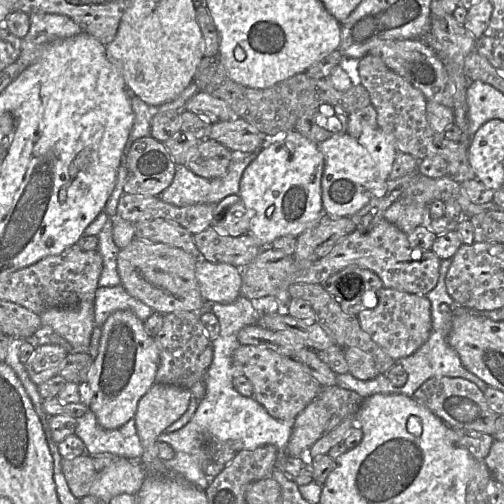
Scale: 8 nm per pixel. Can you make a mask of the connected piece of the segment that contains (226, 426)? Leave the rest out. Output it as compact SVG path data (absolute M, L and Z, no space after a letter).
M240 295L228 304L205 302L204 307L196 313L201 314L207 311L216 315L220 332L218 337L210 343L213 349L213 359L204 373L205 396L199 401L190 422L175 432L164 432L159 435L157 442L171 446L174 457L169 460L154 460L154 463L148 467L151 475L177 480L204 491L210 482L204 472L204 467L213 461L215 453L223 445L230 445L230 448L236 452L242 449L254 450L260 446L274 445L279 452L282 452L288 444L294 425L294 419L280 421L273 418L253 396L245 397L233 386L236 375L233 354L241 345L237 334L245 326L257 325L259 318L259 312L251 301Z

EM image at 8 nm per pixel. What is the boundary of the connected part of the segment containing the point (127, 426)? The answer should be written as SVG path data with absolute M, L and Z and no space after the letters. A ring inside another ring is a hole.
M88 411L77 419L74 435L83 441L89 455L111 453L139 462L144 455L134 418L117 429L107 430L99 425L95 414Z

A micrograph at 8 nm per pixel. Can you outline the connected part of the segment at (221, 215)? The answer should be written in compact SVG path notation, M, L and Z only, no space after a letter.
M238 194L228 195L217 203L211 225L219 233L233 237L249 232L249 216Z

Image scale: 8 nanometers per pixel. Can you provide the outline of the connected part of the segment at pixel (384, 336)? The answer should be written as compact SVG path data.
M383 287L377 291L377 304L363 308L357 315L360 327L395 361L418 350L429 338L432 329L431 303L426 296Z

